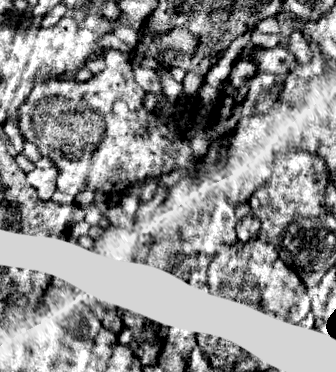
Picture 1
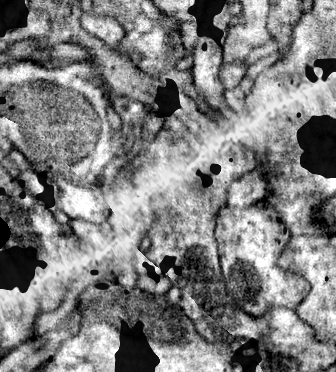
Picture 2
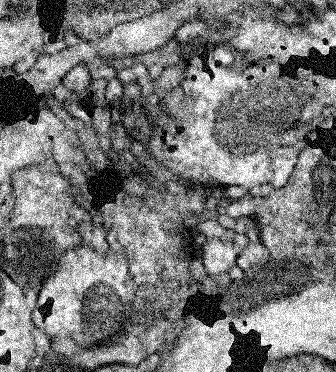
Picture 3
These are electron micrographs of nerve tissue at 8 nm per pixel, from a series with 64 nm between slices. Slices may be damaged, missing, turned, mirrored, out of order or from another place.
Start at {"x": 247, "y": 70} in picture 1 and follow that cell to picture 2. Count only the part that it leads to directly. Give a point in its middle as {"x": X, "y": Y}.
{"x": 232, "y": 75}

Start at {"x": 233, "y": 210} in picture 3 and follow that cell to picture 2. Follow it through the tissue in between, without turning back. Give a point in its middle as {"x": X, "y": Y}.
{"x": 91, "y": 233}

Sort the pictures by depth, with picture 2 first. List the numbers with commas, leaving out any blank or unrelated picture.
2, 3, 1

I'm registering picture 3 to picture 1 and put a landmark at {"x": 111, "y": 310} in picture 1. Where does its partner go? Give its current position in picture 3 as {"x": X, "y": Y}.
{"x": 213, "y": 281}

